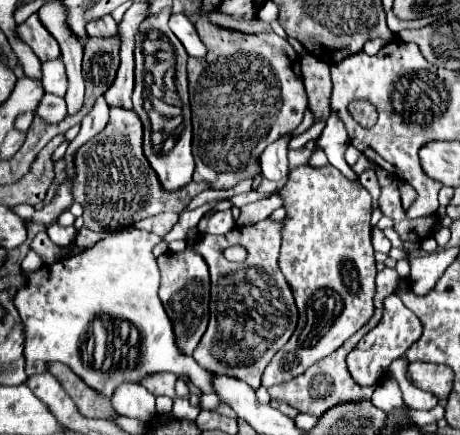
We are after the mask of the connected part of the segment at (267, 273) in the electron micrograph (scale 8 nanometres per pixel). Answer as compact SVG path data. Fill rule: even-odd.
M259 221L255 225L237 225L225 235L203 233L195 243L195 253L199 253L209 265L211 273L211 319L209 327L193 353L193 359L207 371L215 375L229 375L251 383L255 389L261 385L261 373L271 361L271 357L289 341L297 325L297 307L291 289L279 271L279 235L281 221ZM233 245L247 245L249 257L243 263L231 263L225 259L223 251ZM239 265L247 265L243 277L239 279ZM217 321L245 321L241 337L237 339L229 331L217 329Z

